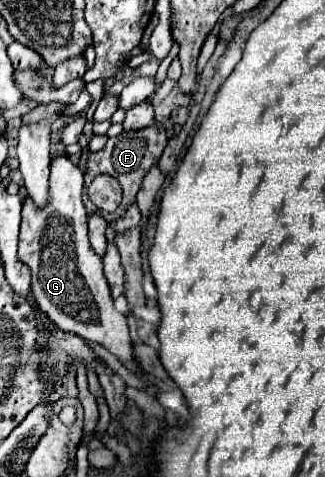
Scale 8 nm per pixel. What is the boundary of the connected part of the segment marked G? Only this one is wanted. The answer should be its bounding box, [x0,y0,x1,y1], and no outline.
[17,155,139,371]

